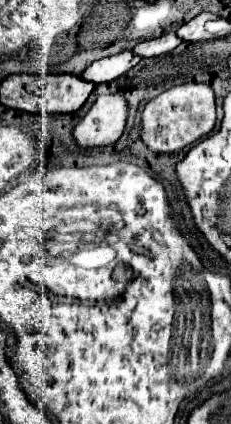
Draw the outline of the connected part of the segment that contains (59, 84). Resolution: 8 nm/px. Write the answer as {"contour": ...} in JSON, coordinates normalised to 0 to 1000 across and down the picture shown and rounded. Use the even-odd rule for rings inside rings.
{"contour":[[[216,175],[199,179],[199,264],[312,269],[372,241],[398,212],[407,198],[355,189],[346,179]]]}

